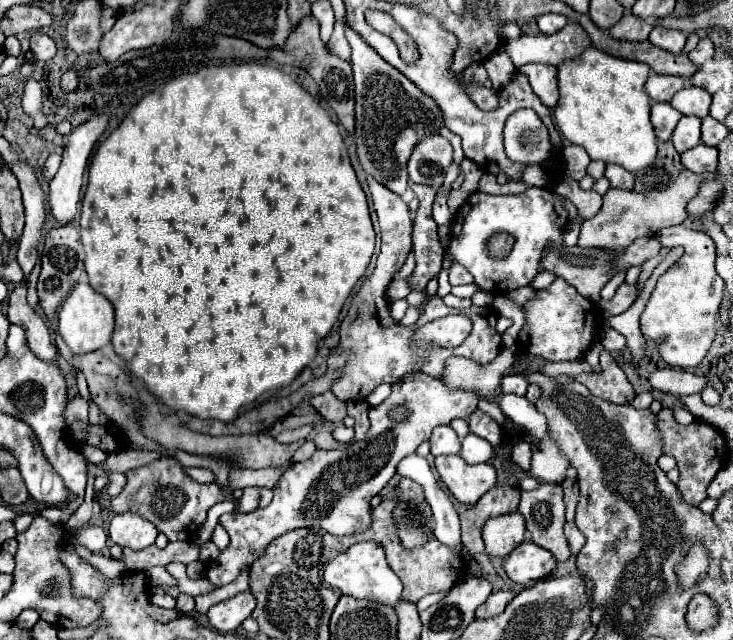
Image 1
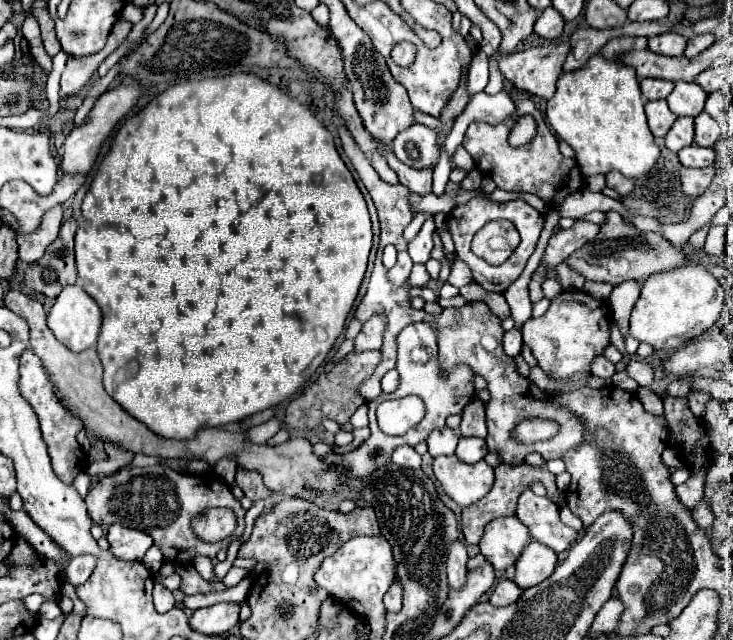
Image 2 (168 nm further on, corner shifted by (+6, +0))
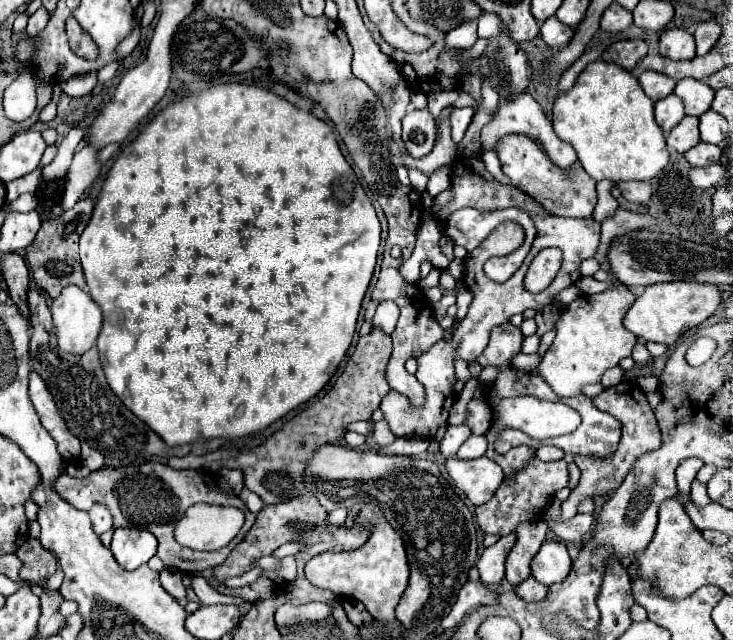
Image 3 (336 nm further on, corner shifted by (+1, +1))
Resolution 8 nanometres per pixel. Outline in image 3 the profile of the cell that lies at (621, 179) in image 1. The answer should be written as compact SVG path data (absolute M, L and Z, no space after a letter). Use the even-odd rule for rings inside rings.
M621 181L617 185L623 193L623 197L631 203L647 203L651 199L651 185L645 181Z

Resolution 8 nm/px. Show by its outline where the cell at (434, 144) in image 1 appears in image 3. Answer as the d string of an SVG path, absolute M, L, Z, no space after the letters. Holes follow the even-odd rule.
M427 109L409 111L403 117L403 141L411 157L423 157L435 143L435 119Z

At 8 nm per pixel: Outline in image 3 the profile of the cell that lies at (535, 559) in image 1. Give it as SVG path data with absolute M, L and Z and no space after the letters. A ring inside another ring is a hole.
M545 541L539 549L539 553L533 557L531 575L545 585L553 585L567 577L567 573L571 571L571 565L573 565L573 561L567 553L565 543Z

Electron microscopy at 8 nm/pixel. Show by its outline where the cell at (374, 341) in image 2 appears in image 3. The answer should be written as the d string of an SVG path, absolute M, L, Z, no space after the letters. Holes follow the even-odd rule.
M383 301L375 311L373 325L381 327L385 333L391 333L397 325L397 319L399 319L399 307L393 301Z

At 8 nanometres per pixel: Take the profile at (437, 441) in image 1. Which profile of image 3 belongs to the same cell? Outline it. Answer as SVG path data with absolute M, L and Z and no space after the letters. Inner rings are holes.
M449 425L449 427L447 427L447 433L445 433L443 441L441 441L441 453L443 453L445 457L455 457L457 449L465 443L465 439L467 439L469 435L471 435L471 429L469 429L467 425L457 425L457 427Z

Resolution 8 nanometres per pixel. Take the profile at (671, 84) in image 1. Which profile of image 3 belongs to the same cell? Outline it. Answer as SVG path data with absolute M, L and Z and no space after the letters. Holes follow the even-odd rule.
M643 71L639 75L639 83L651 101L659 101L659 99L671 95L675 89L675 79L655 73L655 71Z

